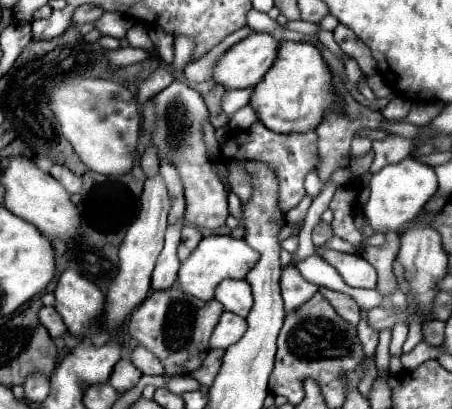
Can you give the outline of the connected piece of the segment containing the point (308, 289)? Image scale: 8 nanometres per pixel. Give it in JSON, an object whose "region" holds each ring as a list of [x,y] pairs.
{"region":[[[294,265],[282,267],[280,288],[286,311],[292,311],[292,309],[300,307],[302,303],[306,303],[318,291],[318,285],[308,283]]]}

